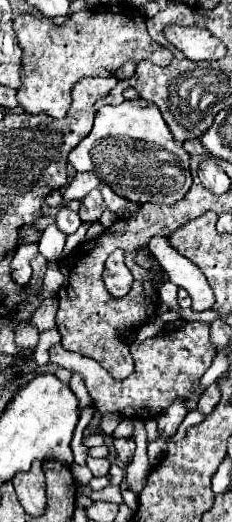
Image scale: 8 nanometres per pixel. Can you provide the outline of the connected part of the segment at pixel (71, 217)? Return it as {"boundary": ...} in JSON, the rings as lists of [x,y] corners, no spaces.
{"boundary":[[[62,207],[62,209],[58,211],[58,215],[56,215],[56,225],[58,225],[58,229],[60,229],[62,233],[72,235],[72,233],[82,225],[82,221],[80,221],[78,213],[70,211],[68,207]]]}

